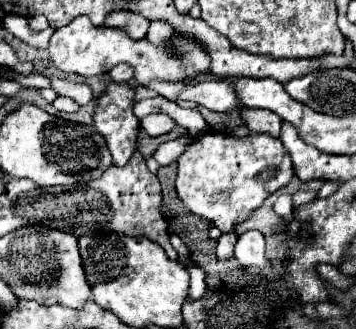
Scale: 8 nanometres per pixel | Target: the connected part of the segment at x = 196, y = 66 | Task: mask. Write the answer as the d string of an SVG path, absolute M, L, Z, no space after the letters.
M76 17L76 21L72 21L70 25L66 25L64 29L56 29L52 39L50 39L50 59L52 63L66 71L66 73L76 73L82 77L94 77L94 75L102 75L108 73L114 65L118 63L128 63L134 67L136 75L134 79L140 85L146 85L150 79L164 79L164 81L172 81L172 83L182 83L184 77L188 77L188 73L206 73L208 69L208 53L204 53L204 49L200 49L194 41L188 41L186 37L174 35L174 43L176 49L172 49L172 53L164 53L162 49L156 49L154 45L150 45L148 39L144 41L132 41L124 31L116 31L110 27L96 27L90 23L88 17Z

